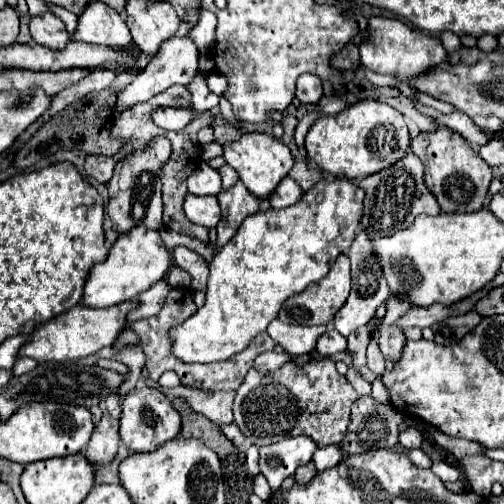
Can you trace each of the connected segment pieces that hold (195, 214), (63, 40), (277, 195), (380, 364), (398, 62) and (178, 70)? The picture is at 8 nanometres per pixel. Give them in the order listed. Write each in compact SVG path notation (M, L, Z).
M187 194L185 198L185 214L191 222L205 226L205 228L215 228L221 220L221 208L217 202L217 196L193 196Z
M51 12L33 16L29 22L29 30L37 44L49 46L53 50L61 50L63 44L67 44L67 40L69 40L69 32L65 30L65 24L61 22L59 16L55 16Z
M285 176L267 200L269 200L271 208L287 208L287 206L295 204L301 194L303 194L301 186L295 180L291 180L289 176Z
M371 338L369 346L367 346L367 366L369 366L369 370L373 370L377 374L381 374L385 370L385 358L379 352L379 344L375 338Z
M373 16L367 22L367 32L369 38L359 46L361 64L377 74L399 74L399 78L413 78L431 66L445 62L445 48L441 42L429 34L423 36L421 32L415 32L403 20Z
M171 36L167 38L159 52L155 54L155 58L147 64L147 68L143 72L139 72L135 76L135 80L119 92L119 98L117 98L117 104L115 104L115 110L123 110L123 108L129 108L131 104L139 104L139 102L147 102L151 100L153 96L165 92L169 86L175 86L175 84L183 84L187 86L191 82L191 78L197 74L197 60L199 60L199 50L195 46L195 42L189 38L189 36Z

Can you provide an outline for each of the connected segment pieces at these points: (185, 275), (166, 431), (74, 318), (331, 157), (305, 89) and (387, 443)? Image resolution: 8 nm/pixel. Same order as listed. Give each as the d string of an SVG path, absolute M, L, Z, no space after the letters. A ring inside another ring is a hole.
M173 266L167 278L169 278L169 284L171 284L173 288L189 288L189 284L191 284L191 276L189 276L189 272L181 270L179 266Z
M135 388L123 398L123 414L121 414L121 428L119 436L125 442L125 446L131 452L151 452L159 448L161 444L173 440L179 434L181 428L181 416L171 406L171 402L165 398L163 392L155 388Z
M131 300L131 304L117 304L115 308L87 308L83 304L77 304L75 308L61 312L59 316L55 316L53 320L41 324L33 334L31 334L31 342L27 342L19 356L29 356L37 362L61 362L61 360L79 360L79 358L87 358L91 354L95 354L97 350L101 350L103 346L111 346L117 336L123 332L125 324L127 324L127 314L131 310L135 310L139 304L135 300Z
M363 100L347 106L335 116L321 116L309 128L305 138L309 158L325 172L333 176L345 176L349 180L361 180L375 174L399 158L409 148L409 130L403 116L381 100Z
M305 72L303 76L299 76L295 96L297 96L297 100L301 104L315 104L315 102L319 102L321 96L323 96L321 78L315 76L315 74L311 74L311 72Z
M371 396L359 398L351 408L347 436L341 442L343 458L369 452L371 448L395 448L403 414L391 404L379 404Z

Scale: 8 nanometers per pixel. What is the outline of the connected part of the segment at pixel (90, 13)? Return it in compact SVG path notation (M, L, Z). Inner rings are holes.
M91 2L83 10L83 14L77 20L73 38L113 48L123 48L131 42L131 34L123 16L119 12L111 12L111 8L99 2Z

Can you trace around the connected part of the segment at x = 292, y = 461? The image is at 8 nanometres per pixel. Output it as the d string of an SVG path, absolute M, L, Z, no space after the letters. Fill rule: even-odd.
M309 436L287 438L267 448L259 448L261 474L267 478L271 490L277 490L281 482L295 474L295 470L313 460L317 444Z

